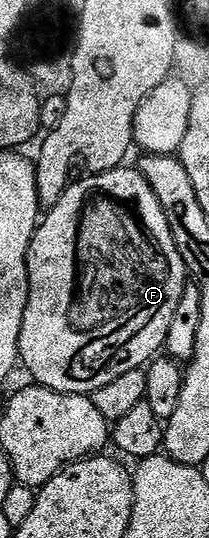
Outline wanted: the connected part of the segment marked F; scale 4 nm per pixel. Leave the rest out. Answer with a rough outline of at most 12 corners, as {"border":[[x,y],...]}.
{"border":[[135,167],[28,247],[19,363],[88,396],[167,342],[190,273]]}

